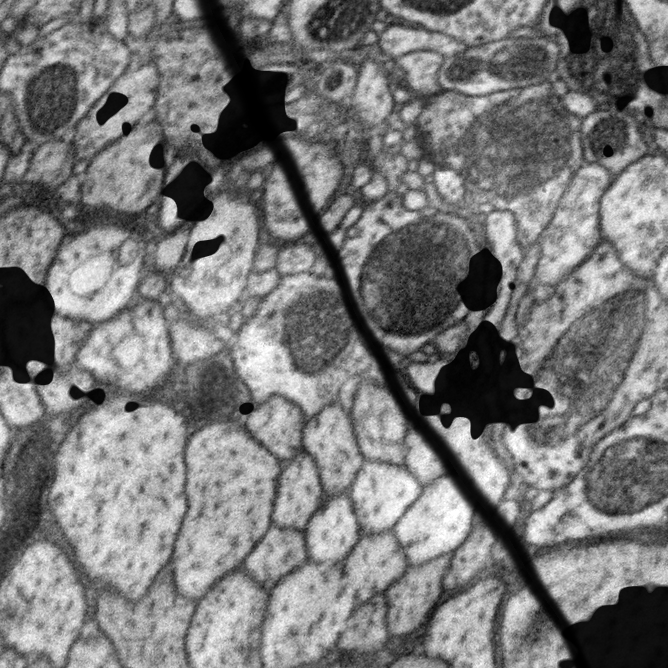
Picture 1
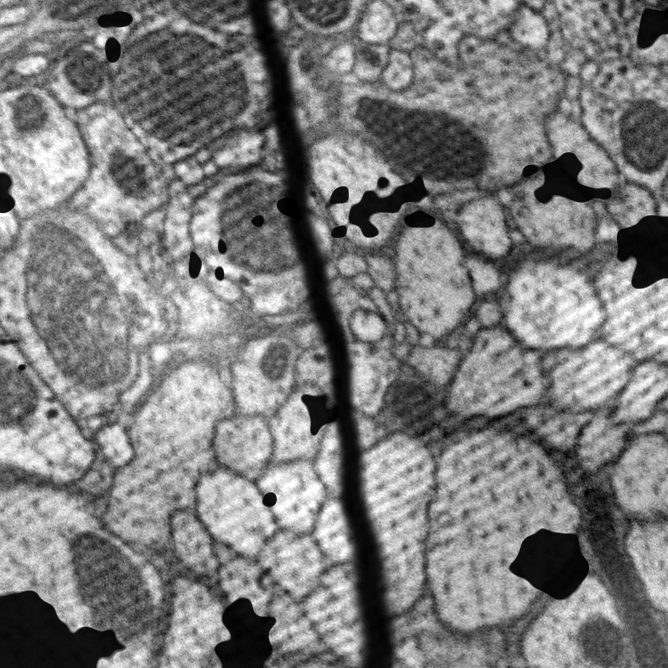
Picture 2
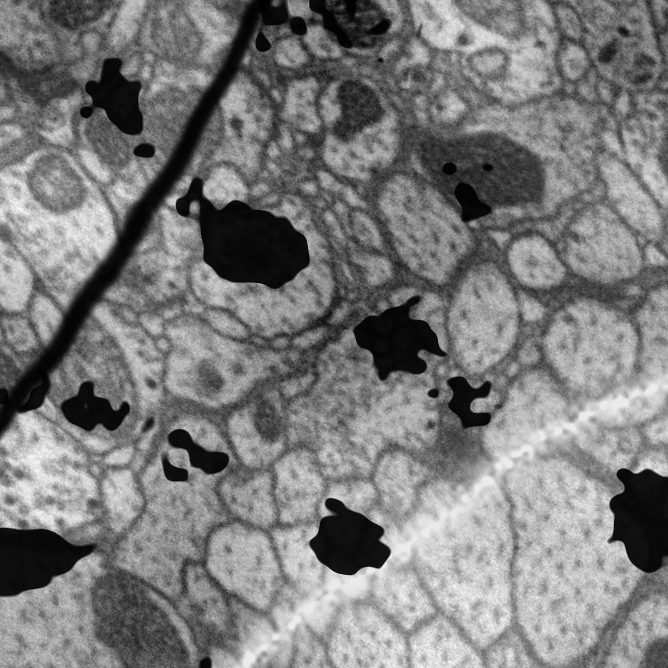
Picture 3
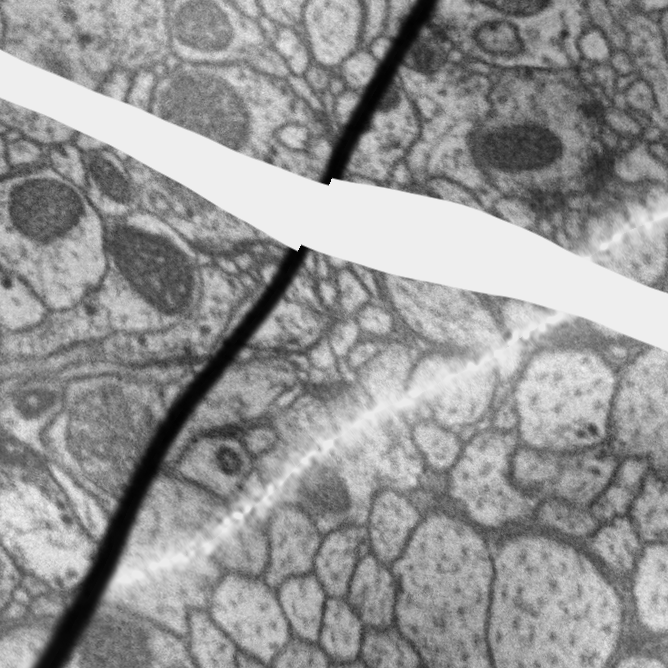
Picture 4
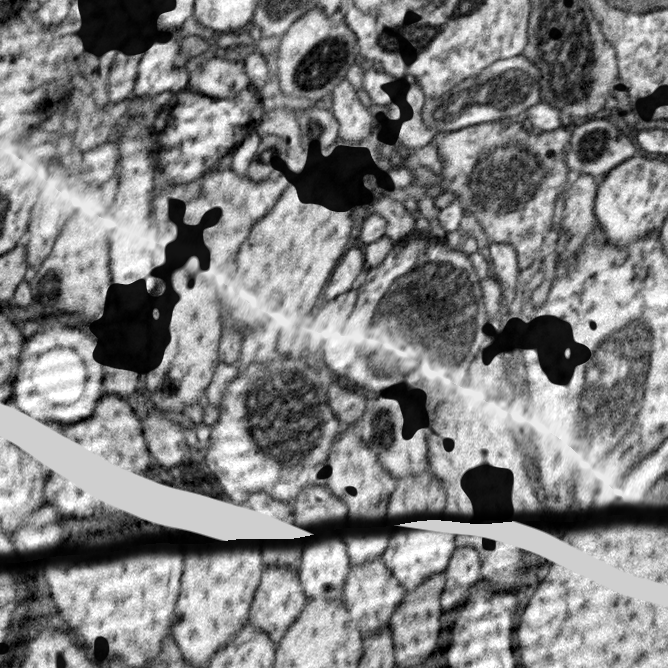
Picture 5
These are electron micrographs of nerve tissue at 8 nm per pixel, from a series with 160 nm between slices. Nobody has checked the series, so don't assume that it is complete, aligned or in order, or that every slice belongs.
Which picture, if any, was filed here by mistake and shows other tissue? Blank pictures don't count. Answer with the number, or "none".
none

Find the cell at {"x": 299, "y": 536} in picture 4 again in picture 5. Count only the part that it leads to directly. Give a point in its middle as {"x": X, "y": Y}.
{"x": 351, "y": 471}

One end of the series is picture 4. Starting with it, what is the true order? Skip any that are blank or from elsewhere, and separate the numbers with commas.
4, 3, 2, 1, 5

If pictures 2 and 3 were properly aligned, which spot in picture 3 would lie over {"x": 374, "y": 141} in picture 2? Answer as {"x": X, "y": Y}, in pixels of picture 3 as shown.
{"x": 422, "y": 160}

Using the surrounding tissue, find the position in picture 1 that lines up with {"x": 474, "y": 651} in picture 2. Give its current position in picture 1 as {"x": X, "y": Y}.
{"x": 120, "y": 641}

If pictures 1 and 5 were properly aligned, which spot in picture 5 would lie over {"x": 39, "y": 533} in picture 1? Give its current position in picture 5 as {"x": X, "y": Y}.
{"x": 44, "y": 647}

